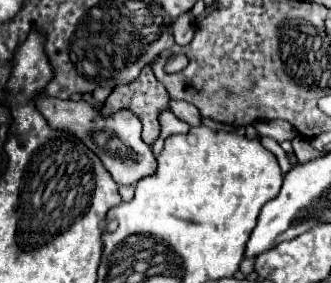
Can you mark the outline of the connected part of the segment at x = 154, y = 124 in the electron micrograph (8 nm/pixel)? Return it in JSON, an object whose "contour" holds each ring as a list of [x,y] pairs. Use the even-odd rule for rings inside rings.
{"contour":[[[146,67],[142,69],[142,75],[128,87],[116,87],[108,95],[100,113],[108,117],[122,109],[132,111],[142,121],[142,127],[144,127],[142,139],[148,145],[152,145],[158,139],[162,129],[158,123],[158,115],[170,109],[168,103],[170,103],[170,97],[166,87],[162,87],[162,83],[156,79],[156,75],[152,73],[152,67]]]}

